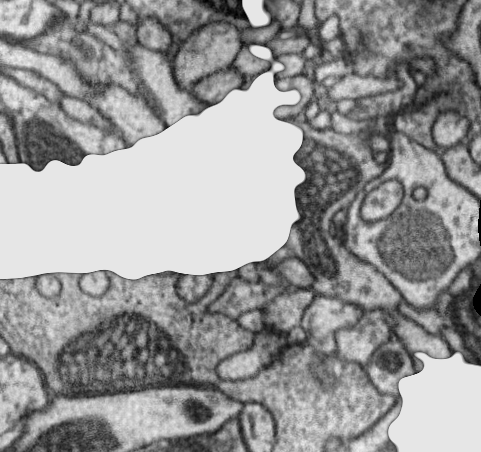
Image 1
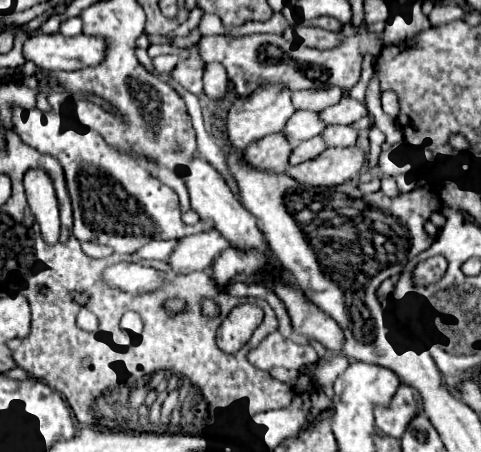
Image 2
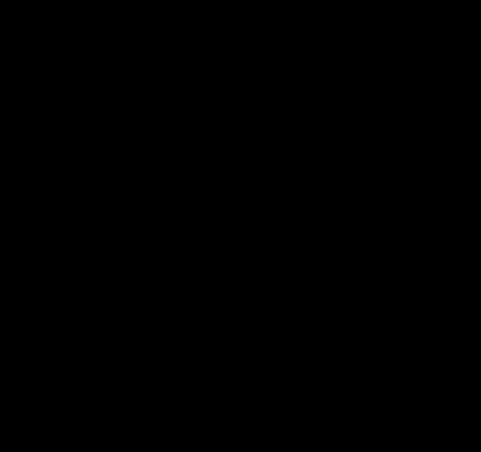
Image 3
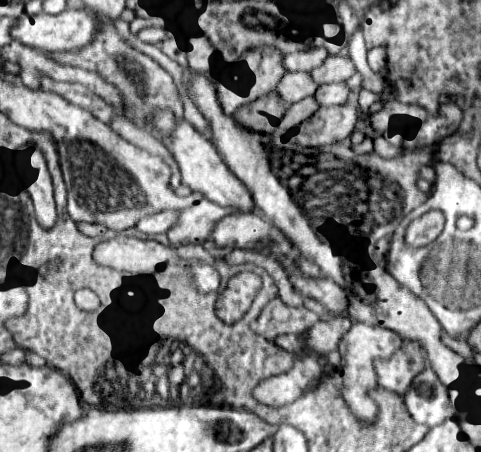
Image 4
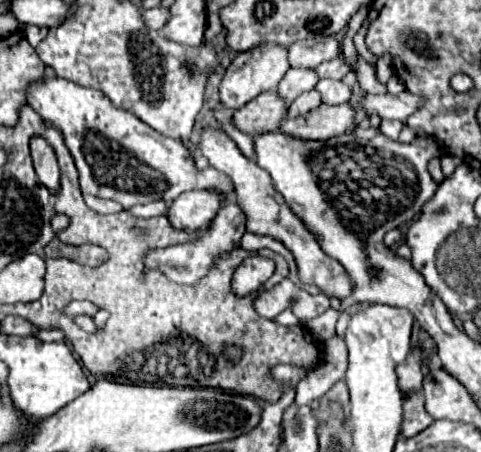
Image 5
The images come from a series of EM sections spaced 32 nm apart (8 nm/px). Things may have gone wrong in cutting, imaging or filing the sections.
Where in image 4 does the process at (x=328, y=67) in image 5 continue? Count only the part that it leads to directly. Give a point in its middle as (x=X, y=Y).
(x=335, y=69)

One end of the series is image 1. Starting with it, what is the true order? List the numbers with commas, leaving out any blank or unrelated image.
1, 4, 2, 5

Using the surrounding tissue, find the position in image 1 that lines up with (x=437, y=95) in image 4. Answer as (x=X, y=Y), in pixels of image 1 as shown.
(x=390, y=66)

